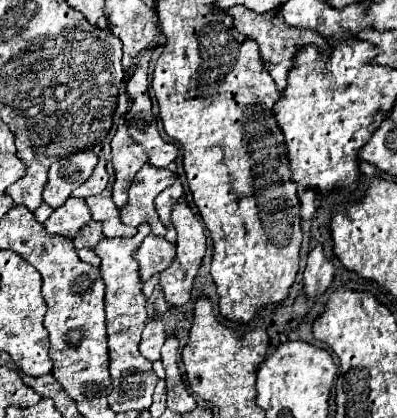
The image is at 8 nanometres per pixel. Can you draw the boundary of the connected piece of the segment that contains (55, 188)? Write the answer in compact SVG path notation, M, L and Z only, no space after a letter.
M85 150L53 162L49 168L49 182L43 190L43 202L53 210L59 208L71 196L71 192L91 176L97 160L99 158L91 150Z

